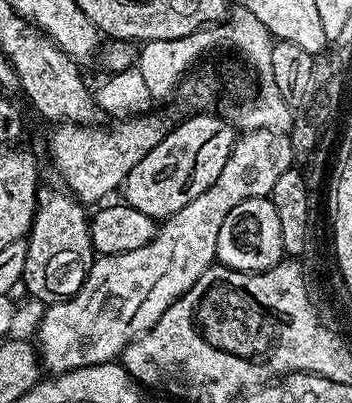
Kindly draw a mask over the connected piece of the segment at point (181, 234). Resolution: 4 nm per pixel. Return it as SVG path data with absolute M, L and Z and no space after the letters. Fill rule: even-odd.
M272 129L243 131L235 139L232 154L228 154L228 162L224 162L224 170L220 170L220 178L216 178L216 182L212 182L212 186L208 186L208 190L204 190L200 198L188 202L184 210L165 217L155 237L146 246L115 256L99 255L90 265L77 294L45 309L46 313L38 324L38 340L36 339L43 369L47 373L57 374L117 361L122 351L132 341L143 336L149 328L156 326L160 314L164 314L164 310L168 310L172 302L179 300L196 282L196 278L200 278L200 274L204 274L204 270L215 263L218 255L216 238L220 234L220 226L224 226L228 210L232 210L232 206L240 206L240 202L248 198L269 197L280 174L291 171L295 160L287 133L274 132Z

